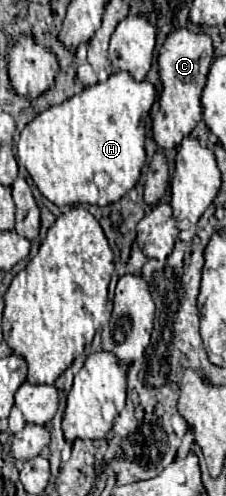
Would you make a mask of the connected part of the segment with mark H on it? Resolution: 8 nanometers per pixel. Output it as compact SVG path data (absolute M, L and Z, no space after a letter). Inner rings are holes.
M116 72L106 82L98 82L86 88L82 94L70 98L70 102L52 106L38 114L20 134L18 160L32 176L38 190L56 206L68 204L96 204L108 206L118 202L128 190L132 190L140 178L146 162L146 118L156 102L156 88L148 80L134 80L128 72Z

